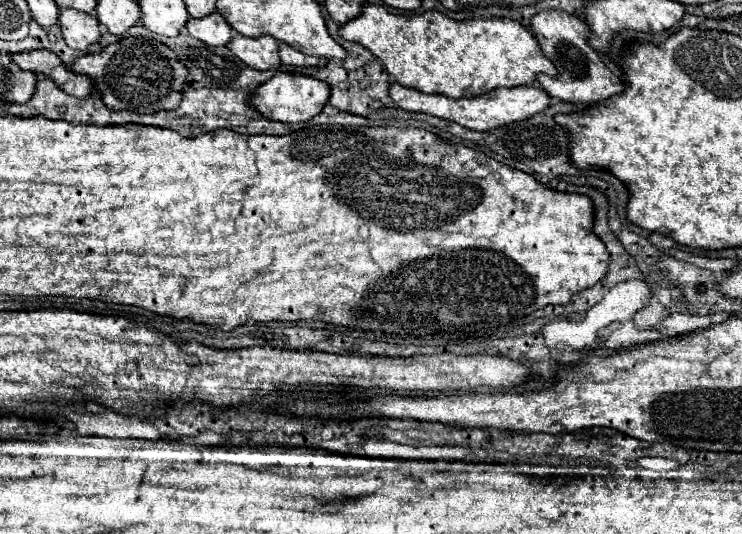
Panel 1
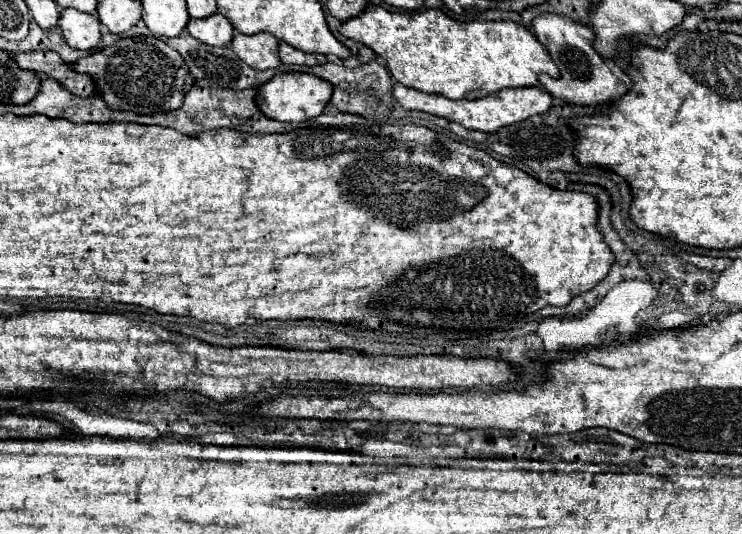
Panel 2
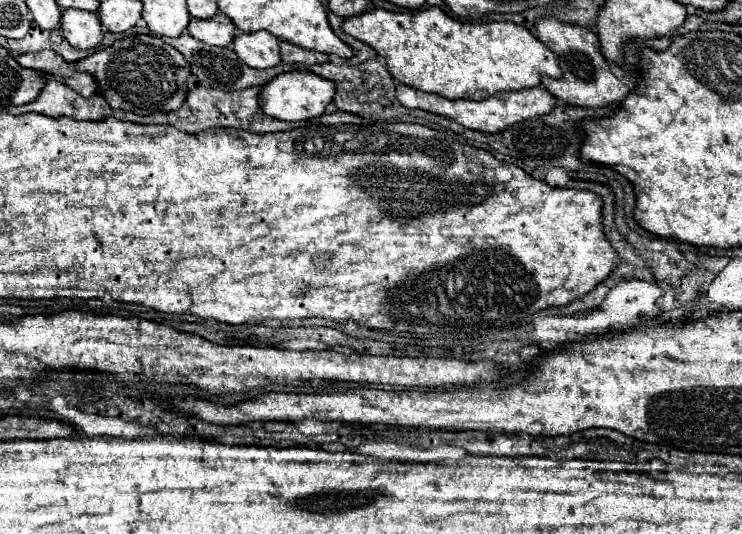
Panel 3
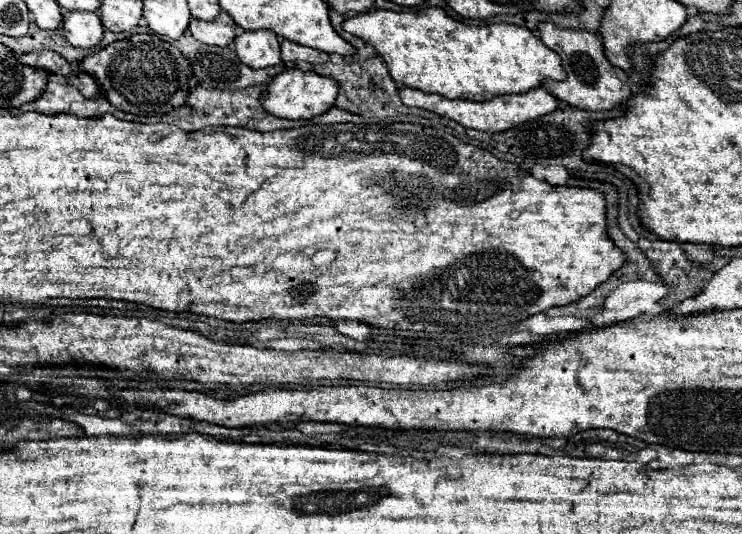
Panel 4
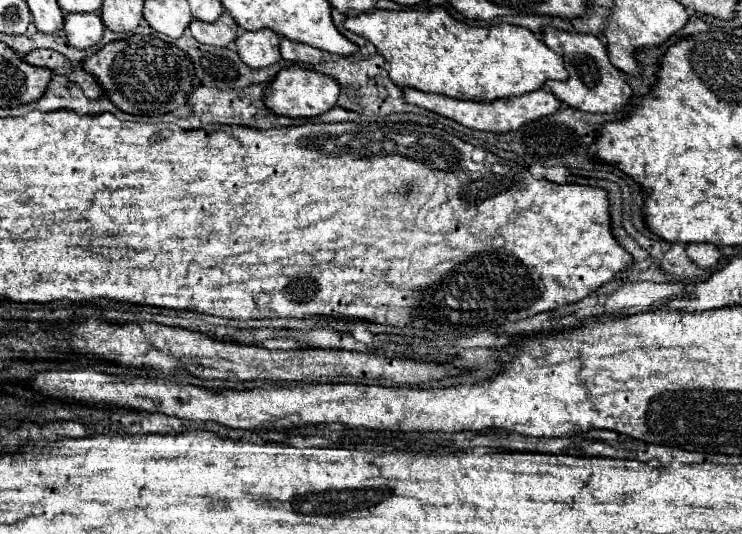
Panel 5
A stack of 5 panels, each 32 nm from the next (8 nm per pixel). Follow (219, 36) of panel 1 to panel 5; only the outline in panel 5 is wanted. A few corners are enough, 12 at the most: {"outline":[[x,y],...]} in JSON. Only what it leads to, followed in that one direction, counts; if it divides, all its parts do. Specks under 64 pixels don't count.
{"outline":[[228,14],[216,22],[192,20],[188,30],[198,42],[230,46],[238,24]]}

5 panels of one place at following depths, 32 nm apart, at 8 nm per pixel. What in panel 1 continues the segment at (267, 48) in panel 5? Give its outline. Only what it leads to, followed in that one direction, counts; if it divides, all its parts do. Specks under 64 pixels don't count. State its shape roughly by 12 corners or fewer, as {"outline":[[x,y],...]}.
{"outline":[[234,34],[228,48],[250,68],[276,70],[278,42]]}

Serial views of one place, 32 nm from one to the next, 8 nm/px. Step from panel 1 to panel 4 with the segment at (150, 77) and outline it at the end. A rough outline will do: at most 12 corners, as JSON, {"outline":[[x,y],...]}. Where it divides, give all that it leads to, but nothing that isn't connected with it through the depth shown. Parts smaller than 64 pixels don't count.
{"outline":[[156,34],[80,60],[114,108],[166,114],[188,98],[192,66]]}

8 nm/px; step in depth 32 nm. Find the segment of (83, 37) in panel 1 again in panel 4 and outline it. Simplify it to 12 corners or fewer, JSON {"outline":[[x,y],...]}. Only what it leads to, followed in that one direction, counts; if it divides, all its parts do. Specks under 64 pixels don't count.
{"outline":[[64,12],[64,38],[76,48],[102,40],[96,12]]}

